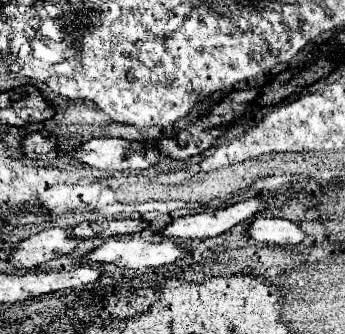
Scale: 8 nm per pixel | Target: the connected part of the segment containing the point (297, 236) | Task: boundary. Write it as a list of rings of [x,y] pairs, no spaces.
[[[258,216],[248,224],[246,236],[250,236],[252,240],[280,246],[294,246],[306,238],[306,234],[298,224],[284,218],[264,218],[264,216]]]

